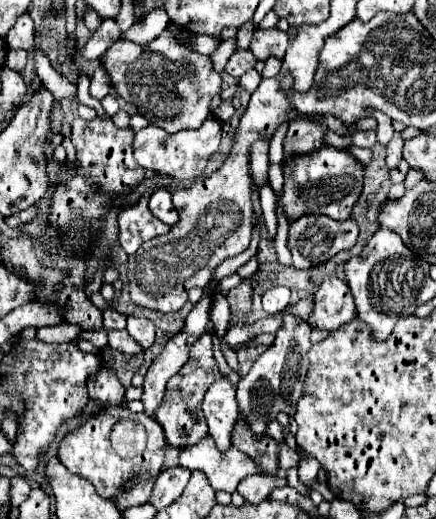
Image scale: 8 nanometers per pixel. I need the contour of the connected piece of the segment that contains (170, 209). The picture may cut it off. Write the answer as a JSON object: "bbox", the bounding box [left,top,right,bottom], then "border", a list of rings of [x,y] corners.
{"bbox":[148,189,178,225],"border":[[[164,189],[154,191],[152,197],[150,197],[148,207],[162,223],[166,223],[166,225],[176,225],[178,223],[178,211],[174,209],[170,191],[164,191]]]}

